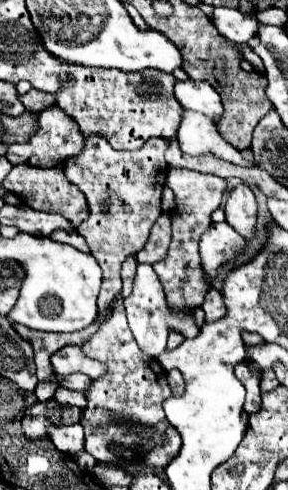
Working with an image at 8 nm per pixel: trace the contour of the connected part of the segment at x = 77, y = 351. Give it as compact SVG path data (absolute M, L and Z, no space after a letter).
M65 346L65 348L61 348L59 352L55 352L55 354L51 356L51 364L53 364L53 370L55 370L61 378L71 376L71 374L75 374L75 372L83 372L83 374L87 374L91 380L97 380L97 378L101 378L101 376L107 372L105 364L87 358L87 356L81 352L81 346Z

